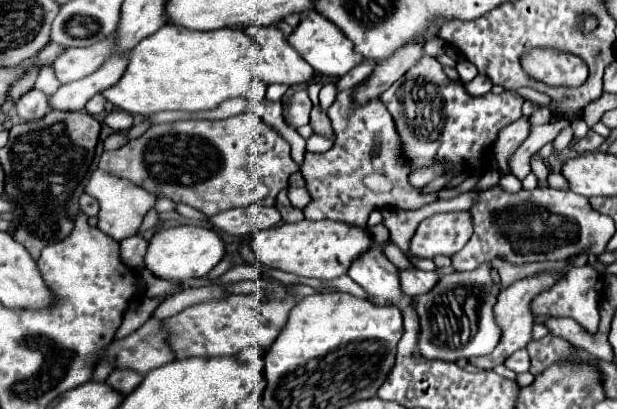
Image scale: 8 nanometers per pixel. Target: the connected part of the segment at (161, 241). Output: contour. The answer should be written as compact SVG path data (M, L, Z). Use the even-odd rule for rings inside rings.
M177 225L157 231L147 245L145 269L149 269L159 279L185 281L191 277L205 277L225 255L225 245L221 237L201 225Z

